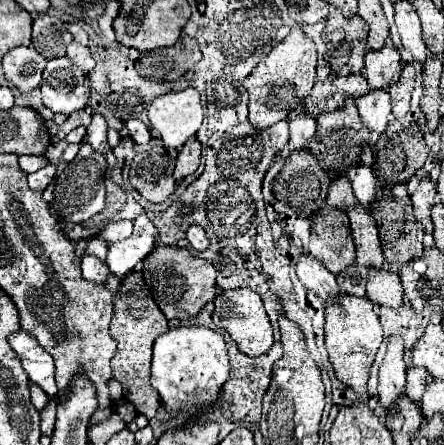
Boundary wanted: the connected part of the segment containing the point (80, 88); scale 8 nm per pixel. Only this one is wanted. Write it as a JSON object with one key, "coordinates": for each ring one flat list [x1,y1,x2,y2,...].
{"coordinates":[[68,57,50,59,42,73,42,101,54,113,70,115,80,111,90,101,90,89,86,87,86,75]]}

